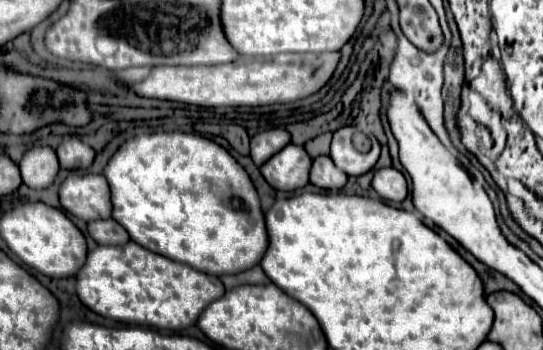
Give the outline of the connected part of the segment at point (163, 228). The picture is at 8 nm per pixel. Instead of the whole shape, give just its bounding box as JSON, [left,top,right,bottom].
[104,132,268,276]

